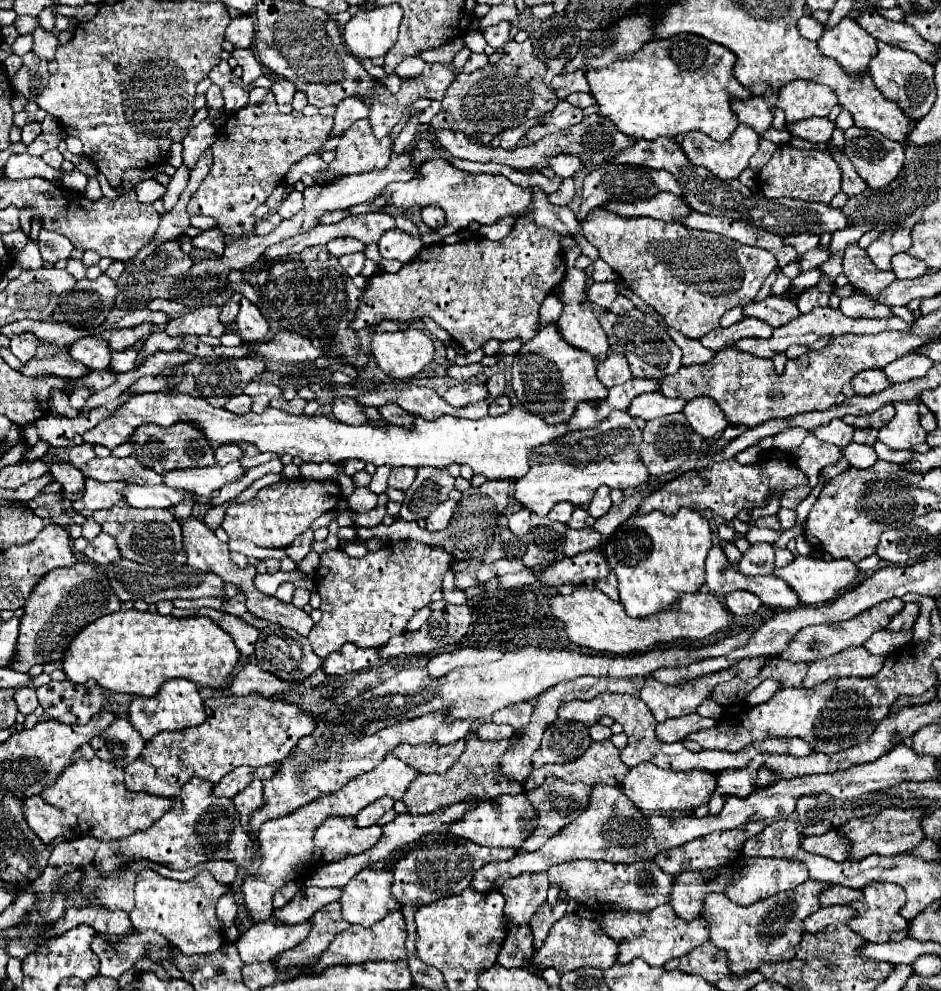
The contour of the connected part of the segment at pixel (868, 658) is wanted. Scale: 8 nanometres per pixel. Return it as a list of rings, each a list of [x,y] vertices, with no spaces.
[[[864,646],[846,648],[832,658],[814,660],[804,678],[804,688],[814,688],[826,680],[840,676],[874,676],[882,668],[882,664],[884,658],[868,654]]]

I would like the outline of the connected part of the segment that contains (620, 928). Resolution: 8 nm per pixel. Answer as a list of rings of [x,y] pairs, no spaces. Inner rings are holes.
[[[662,904],[652,912],[644,912],[644,916],[636,916],[632,912],[604,912],[598,918],[598,924],[604,934],[618,944],[618,964],[628,964],[634,958],[642,958],[650,966],[664,966],[670,958],[678,958],[708,940],[708,922],[704,918],[690,922],[682,920],[670,904]]]

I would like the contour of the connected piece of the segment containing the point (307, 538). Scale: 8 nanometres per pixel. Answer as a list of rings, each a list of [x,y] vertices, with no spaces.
[[[308,528],[304,534],[300,534],[300,536],[286,548],[286,550],[288,550],[288,556],[290,556],[294,562],[300,562],[300,560],[310,552],[312,534],[314,534],[314,530]]]

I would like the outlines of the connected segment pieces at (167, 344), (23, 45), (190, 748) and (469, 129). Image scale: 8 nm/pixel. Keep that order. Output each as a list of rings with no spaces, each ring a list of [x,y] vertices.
[[[165,331],[151,333],[141,349],[142,358],[137,361],[136,367],[140,366],[148,355],[152,355],[156,351],[171,352],[177,349],[183,342],[181,337],[171,337]]]
[[[18,36],[18,40],[12,44],[12,52],[18,56],[32,52],[32,36]]]
[[[222,698],[218,710],[208,710],[208,700],[204,704],[206,722],[200,728],[156,734],[154,740],[146,744],[144,752],[124,768],[124,784],[128,790],[172,798],[194,776],[216,784],[236,766],[282,762],[298,740],[314,730],[314,718],[310,714],[280,698]]]
[[[532,36],[524,42],[510,40],[502,48],[502,58],[498,64],[488,64],[472,74],[460,72],[450,84],[442,110],[432,118],[434,128],[458,130],[466,136],[476,132],[502,132],[506,128],[514,128],[524,124],[528,118],[546,114],[554,110],[558,104],[556,92],[548,84],[544,84],[546,62],[542,62],[532,50]]]

